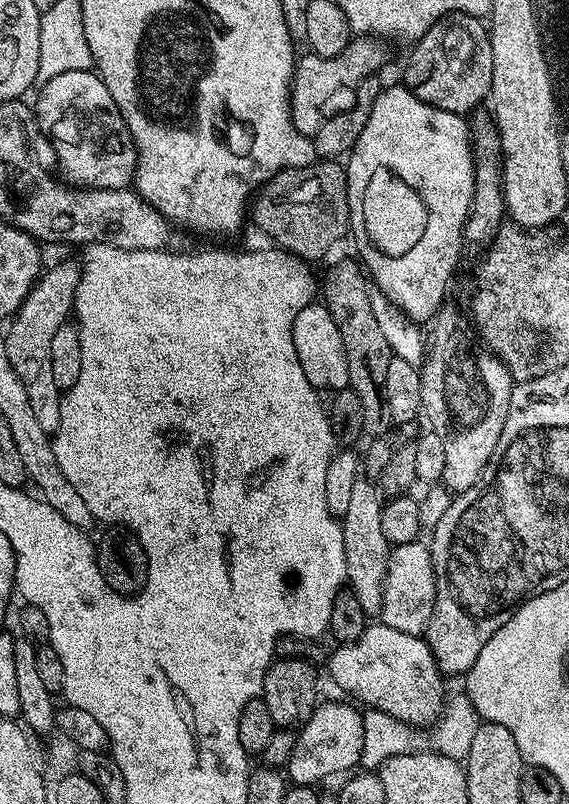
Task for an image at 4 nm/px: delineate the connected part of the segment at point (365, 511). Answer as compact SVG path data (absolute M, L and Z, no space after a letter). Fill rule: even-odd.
M358 478L354 482L354 491L350 493L350 502L346 505L346 514L342 517L344 530L344 549L346 550L347 583L362 605L365 617L376 618L380 615L384 579L388 565L390 546L386 534L382 534L382 493L371 479Z

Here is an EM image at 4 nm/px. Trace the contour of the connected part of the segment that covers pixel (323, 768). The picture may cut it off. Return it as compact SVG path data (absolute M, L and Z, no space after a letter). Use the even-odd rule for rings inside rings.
M332 700L329 704L317 703L312 717L304 721L296 732L296 745L286 765L287 779L293 785L316 786L319 785L319 780L324 780L335 772L351 773L351 768L361 763L364 713L355 703L347 703L343 704L340 700Z

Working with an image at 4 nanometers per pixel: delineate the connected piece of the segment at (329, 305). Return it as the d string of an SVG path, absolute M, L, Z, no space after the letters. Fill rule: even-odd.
M355 259L352 260L338 261L325 274L324 280L322 276L322 304L327 308L330 318L334 318L338 334L342 334L348 387L356 391L358 398L362 398L364 432L373 438L385 435L389 431L387 428L390 428L388 409L384 406L384 383L386 369L390 366L393 354L374 318L373 289L370 287L369 277L365 269Z

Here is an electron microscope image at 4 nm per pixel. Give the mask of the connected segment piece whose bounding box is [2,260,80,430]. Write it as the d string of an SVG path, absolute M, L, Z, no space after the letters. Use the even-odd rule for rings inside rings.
M64 260L52 269L45 271L37 280L28 297L20 303L20 308L11 317L12 325L8 333L3 333L6 342L6 358L10 358L10 366L14 366L14 374L26 386L26 398L30 398L30 406L38 417L43 428L55 430L59 425L59 408L62 390L54 382L54 369L50 366L50 341L54 338L54 330L62 326L73 315L72 302L80 285L79 267Z

